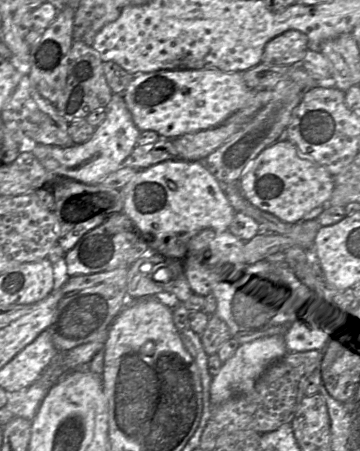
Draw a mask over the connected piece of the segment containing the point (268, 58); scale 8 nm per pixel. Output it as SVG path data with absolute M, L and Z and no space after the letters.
M288 30L271 39L264 48L262 63L299 65L309 49L307 36L297 30Z

